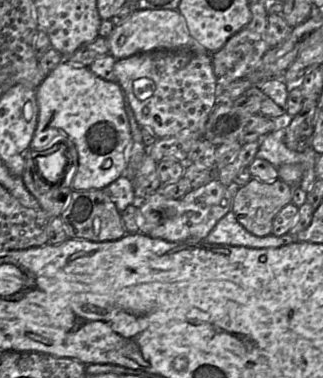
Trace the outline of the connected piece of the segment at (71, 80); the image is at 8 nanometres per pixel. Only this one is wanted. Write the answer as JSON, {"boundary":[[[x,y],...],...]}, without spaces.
{"boundary":[[[62,60],[37,87],[36,100],[39,115],[30,149],[37,156],[56,146],[65,146],[67,157],[77,162],[77,172],[71,184],[73,191],[104,189],[123,176],[128,163],[131,131],[125,110],[125,97],[117,82],[98,77],[87,66],[78,66]]]}

